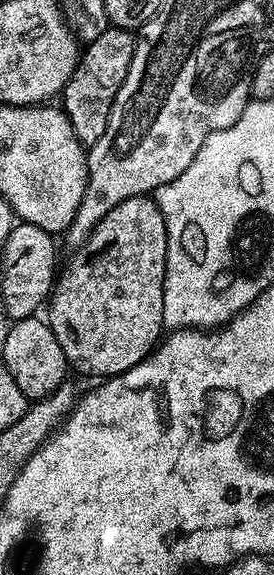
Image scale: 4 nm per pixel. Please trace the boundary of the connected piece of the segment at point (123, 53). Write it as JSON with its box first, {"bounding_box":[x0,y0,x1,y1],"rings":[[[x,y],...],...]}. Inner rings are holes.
{"bounding_box":[60,27,136,146],"rings":[[[107,27],[81,50],[78,65],[60,94],[60,108],[72,123],[72,131],[76,131],[83,146],[94,145],[100,139],[100,135],[104,135],[112,103],[128,75],[135,44],[136,37],[131,30]]]}

